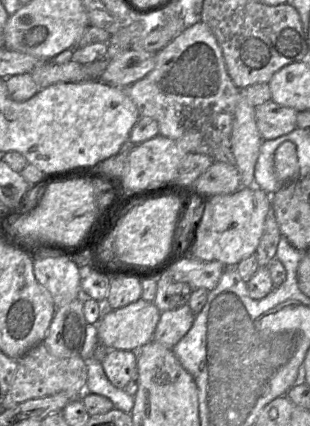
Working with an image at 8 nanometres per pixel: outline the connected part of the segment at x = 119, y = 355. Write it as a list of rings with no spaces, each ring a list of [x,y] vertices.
[[[107,350],[101,365],[108,380],[119,389],[124,389],[137,371],[136,352],[131,350]]]

